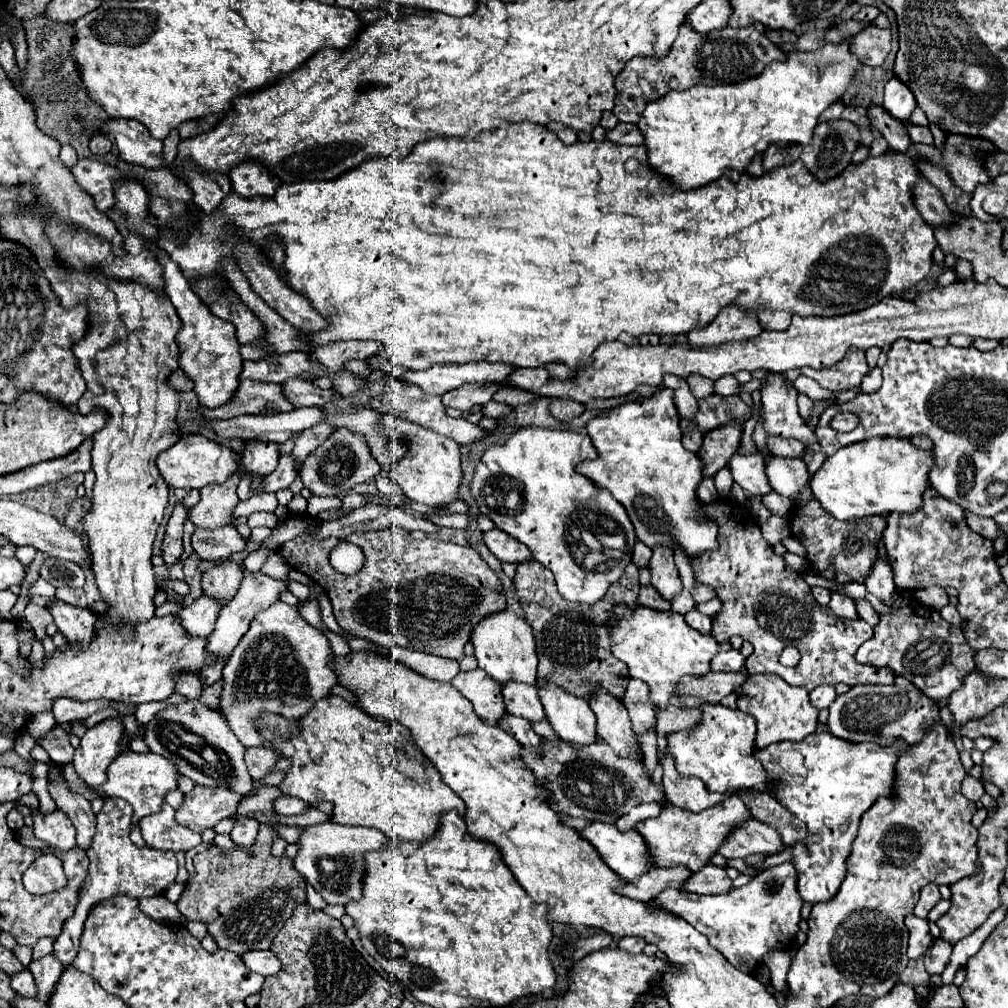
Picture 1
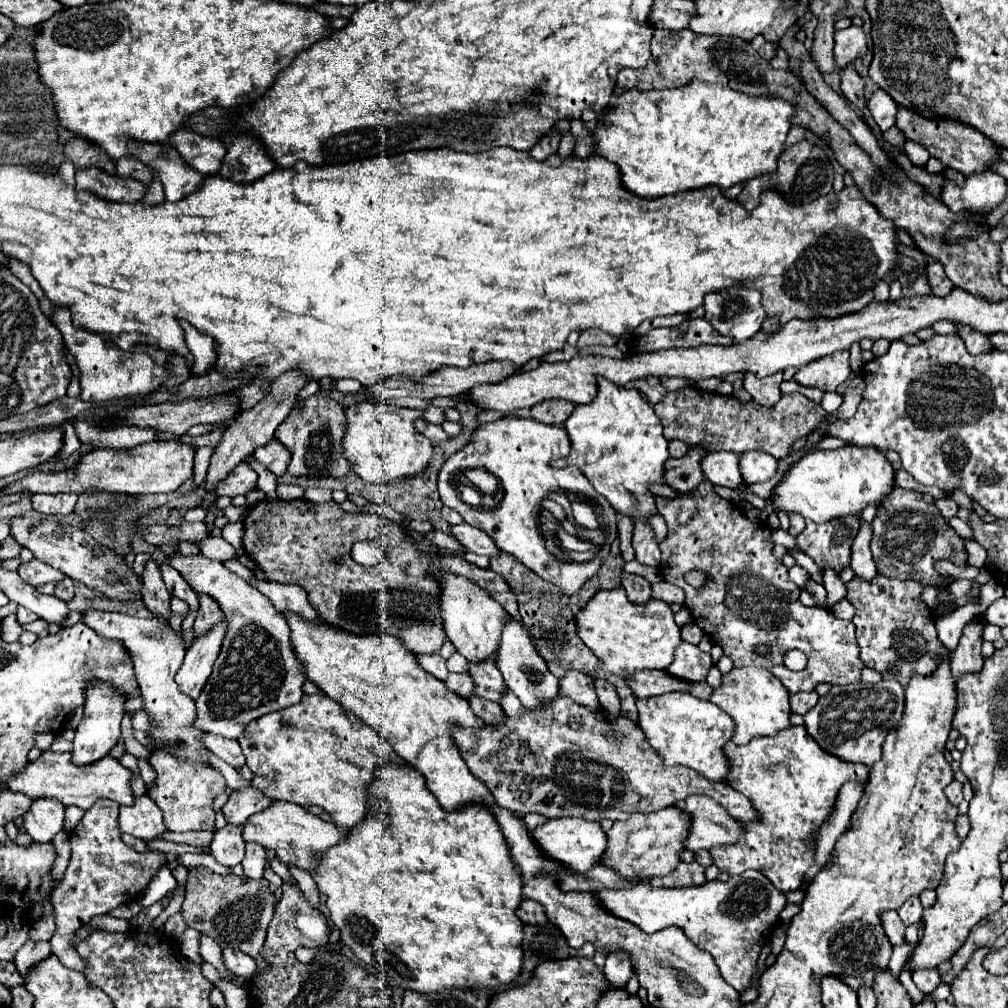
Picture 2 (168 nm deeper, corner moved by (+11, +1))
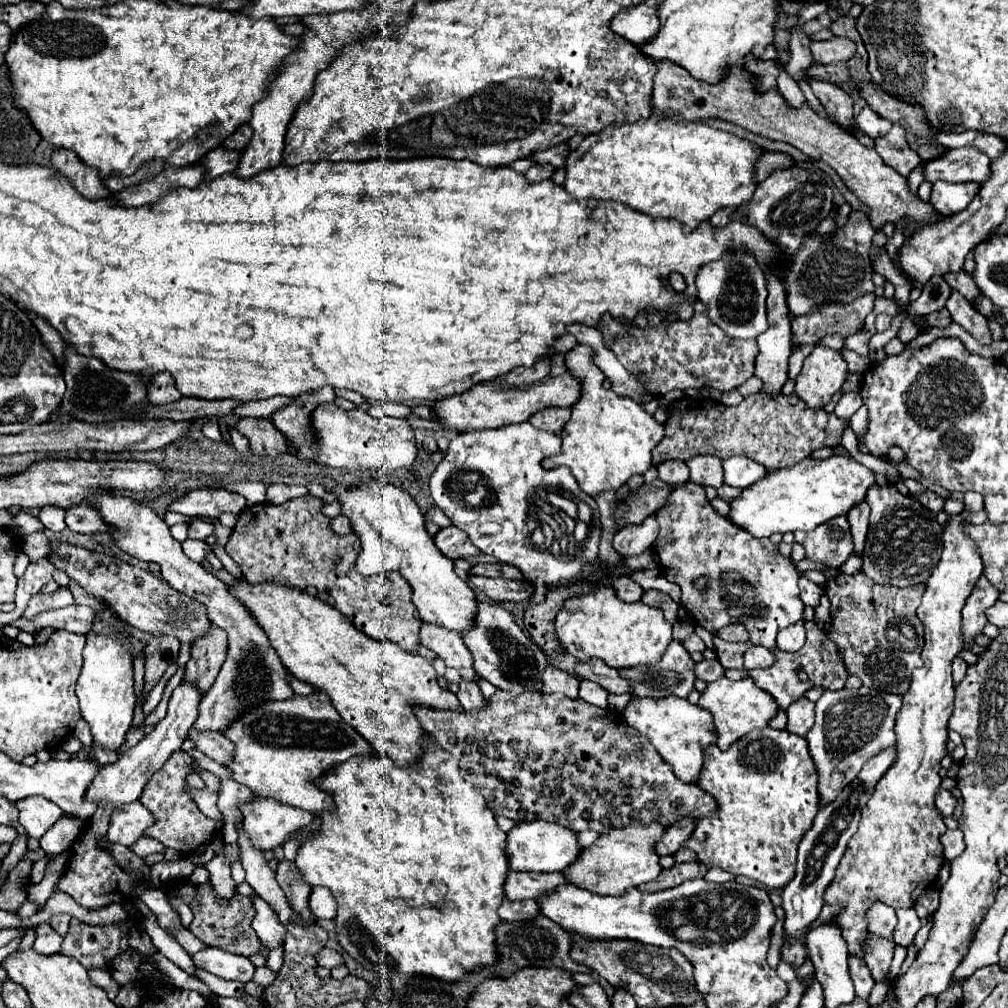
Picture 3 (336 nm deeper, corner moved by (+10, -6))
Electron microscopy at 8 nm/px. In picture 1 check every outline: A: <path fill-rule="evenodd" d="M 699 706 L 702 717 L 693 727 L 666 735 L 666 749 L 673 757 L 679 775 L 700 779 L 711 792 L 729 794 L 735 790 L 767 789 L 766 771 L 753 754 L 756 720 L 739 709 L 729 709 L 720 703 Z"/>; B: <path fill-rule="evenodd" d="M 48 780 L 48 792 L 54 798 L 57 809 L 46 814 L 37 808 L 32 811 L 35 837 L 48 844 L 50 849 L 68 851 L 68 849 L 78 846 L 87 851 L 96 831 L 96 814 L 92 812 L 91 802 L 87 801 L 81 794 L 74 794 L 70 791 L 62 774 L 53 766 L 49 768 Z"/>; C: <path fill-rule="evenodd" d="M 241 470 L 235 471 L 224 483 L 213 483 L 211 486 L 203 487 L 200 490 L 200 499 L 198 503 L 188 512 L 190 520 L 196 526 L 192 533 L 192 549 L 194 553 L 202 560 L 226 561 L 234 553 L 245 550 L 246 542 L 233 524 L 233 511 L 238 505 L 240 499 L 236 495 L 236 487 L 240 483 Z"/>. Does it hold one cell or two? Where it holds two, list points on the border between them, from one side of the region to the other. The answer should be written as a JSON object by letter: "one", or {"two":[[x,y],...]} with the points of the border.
{"A":"one","B":{"two":[[57,809],[59,808],[67,816],[75,828],[75,842],[77,845]]},"C":{"two":[[232,524],[228,523],[210,529],[200,526],[196,527]]}}

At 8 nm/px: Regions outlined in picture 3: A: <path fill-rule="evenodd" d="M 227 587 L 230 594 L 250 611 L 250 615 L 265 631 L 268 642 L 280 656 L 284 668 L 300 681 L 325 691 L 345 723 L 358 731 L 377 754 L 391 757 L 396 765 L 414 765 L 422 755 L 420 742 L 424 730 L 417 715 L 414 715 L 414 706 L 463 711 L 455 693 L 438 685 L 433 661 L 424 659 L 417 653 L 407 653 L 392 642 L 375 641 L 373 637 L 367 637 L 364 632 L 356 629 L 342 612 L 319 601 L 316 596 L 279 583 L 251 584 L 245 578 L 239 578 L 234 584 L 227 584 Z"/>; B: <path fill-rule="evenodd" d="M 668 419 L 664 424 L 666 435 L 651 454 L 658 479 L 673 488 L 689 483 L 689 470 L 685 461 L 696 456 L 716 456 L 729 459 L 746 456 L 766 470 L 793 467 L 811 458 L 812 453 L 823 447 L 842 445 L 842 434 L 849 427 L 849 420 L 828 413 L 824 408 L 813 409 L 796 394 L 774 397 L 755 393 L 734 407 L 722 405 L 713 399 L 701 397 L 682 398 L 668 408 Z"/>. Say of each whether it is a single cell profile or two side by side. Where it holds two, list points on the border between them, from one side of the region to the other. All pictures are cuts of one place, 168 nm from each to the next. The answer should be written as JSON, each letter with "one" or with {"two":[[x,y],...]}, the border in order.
{"A":"one","B":{"two":[[684,462],[682,460],[670,459],[660,462],[656,466]]}}

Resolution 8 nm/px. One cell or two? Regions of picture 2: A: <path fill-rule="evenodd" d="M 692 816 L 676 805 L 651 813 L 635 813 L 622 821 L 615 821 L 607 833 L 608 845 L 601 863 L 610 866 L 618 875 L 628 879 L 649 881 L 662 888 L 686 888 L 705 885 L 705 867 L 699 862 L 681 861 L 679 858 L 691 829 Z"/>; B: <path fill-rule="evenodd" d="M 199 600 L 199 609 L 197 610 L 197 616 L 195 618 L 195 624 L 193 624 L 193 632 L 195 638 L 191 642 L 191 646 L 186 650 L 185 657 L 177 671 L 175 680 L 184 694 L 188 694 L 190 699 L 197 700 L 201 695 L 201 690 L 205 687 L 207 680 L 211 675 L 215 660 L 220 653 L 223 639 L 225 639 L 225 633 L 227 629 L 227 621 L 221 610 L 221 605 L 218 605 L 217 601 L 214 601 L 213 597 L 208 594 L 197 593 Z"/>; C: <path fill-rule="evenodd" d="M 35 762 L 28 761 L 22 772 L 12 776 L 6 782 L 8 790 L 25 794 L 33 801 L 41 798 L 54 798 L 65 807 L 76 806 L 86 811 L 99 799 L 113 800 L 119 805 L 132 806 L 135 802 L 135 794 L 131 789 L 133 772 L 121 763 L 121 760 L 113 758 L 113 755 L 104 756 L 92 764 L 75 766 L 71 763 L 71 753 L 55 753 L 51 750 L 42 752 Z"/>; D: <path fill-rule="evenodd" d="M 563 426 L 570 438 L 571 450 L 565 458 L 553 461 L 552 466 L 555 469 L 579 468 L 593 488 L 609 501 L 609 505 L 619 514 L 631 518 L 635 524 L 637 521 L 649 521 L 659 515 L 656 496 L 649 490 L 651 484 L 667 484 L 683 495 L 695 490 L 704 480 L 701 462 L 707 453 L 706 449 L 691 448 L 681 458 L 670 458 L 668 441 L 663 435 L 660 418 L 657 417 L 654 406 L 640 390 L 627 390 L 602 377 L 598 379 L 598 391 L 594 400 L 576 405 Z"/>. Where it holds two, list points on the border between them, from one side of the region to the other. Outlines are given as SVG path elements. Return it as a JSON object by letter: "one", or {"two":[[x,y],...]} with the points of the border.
{"A":{"two":[[681,861],[670,873],[654,876],[648,880]]},"B":{"two":[[223,616],[204,633],[195,637]]},"C":"one","D":{"two":[[669,458],[663,463],[664,483]]}}

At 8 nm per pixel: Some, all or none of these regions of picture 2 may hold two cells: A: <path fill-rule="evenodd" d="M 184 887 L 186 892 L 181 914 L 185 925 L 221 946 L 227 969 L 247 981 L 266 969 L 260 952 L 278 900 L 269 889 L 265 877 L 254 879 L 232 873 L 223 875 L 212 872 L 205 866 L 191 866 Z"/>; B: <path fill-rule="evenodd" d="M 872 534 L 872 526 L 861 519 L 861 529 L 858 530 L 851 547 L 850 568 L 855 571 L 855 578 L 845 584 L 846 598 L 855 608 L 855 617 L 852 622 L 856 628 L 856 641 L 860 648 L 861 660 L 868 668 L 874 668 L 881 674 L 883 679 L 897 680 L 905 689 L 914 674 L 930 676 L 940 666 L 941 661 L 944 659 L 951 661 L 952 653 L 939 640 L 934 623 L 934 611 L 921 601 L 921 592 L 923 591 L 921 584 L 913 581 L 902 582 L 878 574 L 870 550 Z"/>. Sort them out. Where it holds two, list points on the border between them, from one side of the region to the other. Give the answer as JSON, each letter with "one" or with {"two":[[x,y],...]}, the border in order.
{"A":{"two":[[223,949],[229,946],[247,953],[256,962],[256,974]]},"B":{"two":[[877,572],[869,581],[857,575],[855,576]]}}

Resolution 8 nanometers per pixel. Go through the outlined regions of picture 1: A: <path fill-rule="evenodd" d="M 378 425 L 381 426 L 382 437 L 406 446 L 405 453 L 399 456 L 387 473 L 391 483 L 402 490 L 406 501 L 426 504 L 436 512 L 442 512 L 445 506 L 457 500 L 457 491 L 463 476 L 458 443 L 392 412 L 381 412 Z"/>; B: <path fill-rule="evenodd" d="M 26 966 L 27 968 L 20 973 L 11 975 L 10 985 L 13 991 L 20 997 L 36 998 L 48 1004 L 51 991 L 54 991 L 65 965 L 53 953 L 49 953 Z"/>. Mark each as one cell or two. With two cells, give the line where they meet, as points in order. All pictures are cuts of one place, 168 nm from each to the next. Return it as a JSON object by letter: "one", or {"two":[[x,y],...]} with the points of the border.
{"A":"one","B":{"two":[[27,968],[32,975],[36,987],[35,997]]}}

